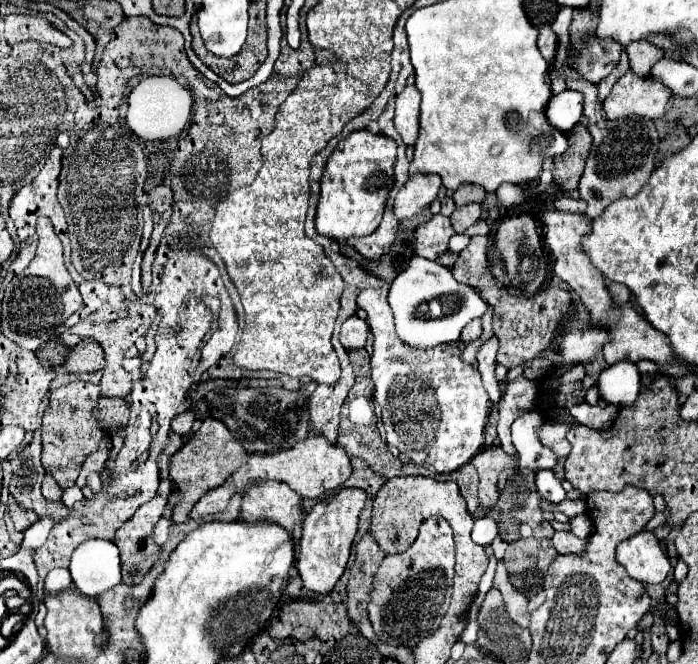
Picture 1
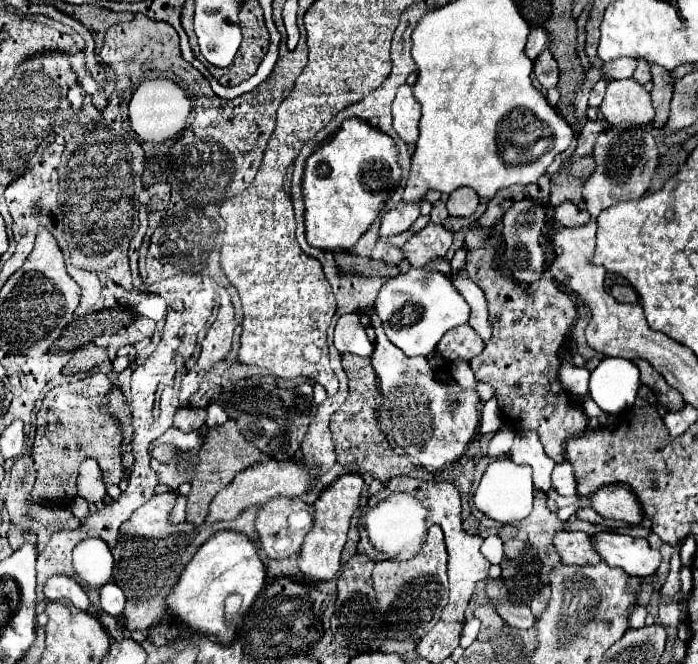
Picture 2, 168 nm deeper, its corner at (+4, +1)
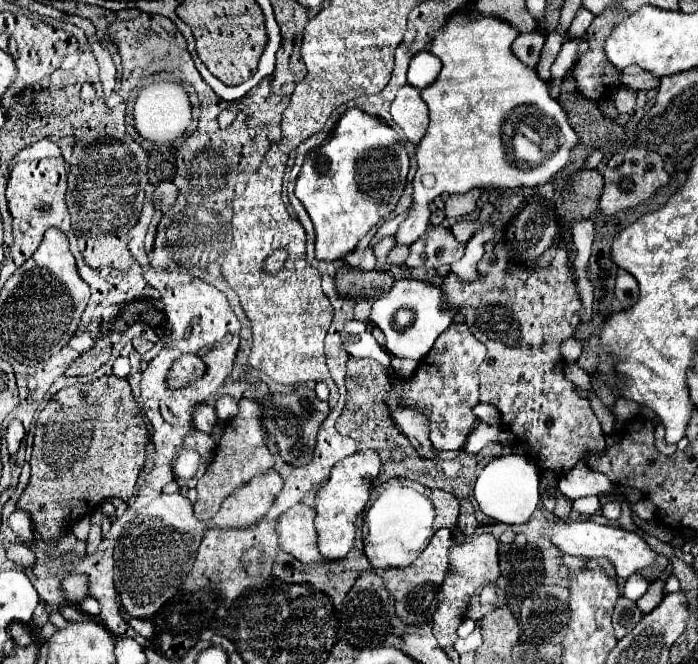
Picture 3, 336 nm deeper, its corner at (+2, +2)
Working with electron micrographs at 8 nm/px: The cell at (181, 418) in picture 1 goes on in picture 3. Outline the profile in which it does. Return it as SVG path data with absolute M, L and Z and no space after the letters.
M201 404L199 408L195 408L195 416L193 416L193 422L195 422L195 428L209 434L211 428L215 426L217 422L217 416L215 416L215 408L209 406L209 404Z

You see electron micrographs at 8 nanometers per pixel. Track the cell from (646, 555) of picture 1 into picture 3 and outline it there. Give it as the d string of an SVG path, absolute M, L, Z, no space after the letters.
M573 522L573 524L557 524L557 526L545 526L541 530L545 538L549 538L563 554L569 556L581 556L581 558L609 558L617 570L617 576L627 580L633 572L651 566L655 562L655 552L645 544L645 540L629 530L617 528L617 526L601 526L597 522Z

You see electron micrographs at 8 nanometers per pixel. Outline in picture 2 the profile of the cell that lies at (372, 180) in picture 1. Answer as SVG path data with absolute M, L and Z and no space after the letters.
M347 119L339 131L321 147L317 147L305 163L303 175L303 197L305 197L305 233L307 241L313 247L325 251L347 251L351 249L361 233L369 229L369 225L377 219L379 207L389 199L389 195L397 189L401 181L401 167L397 163L399 151L395 141L371 127L367 121L361 119Z

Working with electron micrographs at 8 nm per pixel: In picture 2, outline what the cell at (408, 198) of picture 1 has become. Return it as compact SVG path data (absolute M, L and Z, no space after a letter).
M421 199L413 203L405 203L405 201L395 203L395 207L389 209L381 219L381 237L391 237L407 231L421 215L419 205L421 205Z

